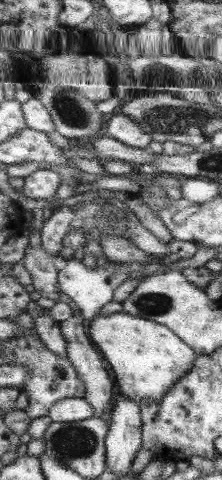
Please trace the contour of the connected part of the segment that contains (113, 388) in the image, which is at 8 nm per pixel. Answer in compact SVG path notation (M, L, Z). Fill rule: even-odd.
M75 313L76 316L71 316L67 321L60 322L60 328L66 339L66 348L68 351L68 358L74 363L75 369L79 372L82 380L87 386L87 396L85 399L91 403L91 407L95 409L95 417L108 418L109 413L113 409L113 400L115 400L115 392L118 392L116 382L111 381L111 375L107 373L105 367L105 360L102 353L98 350L94 341L89 339L85 323L83 323L84 316Z

